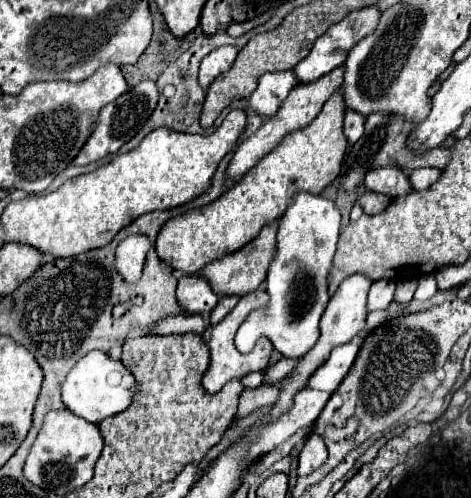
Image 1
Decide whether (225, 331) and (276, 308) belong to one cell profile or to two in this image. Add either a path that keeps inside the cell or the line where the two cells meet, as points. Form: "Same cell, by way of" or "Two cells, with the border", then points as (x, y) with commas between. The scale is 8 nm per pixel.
Two cells, with the border (266, 292), (269, 294), (269, 300), (266, 302), (266, 305), (250, 312), (239, 327), (234, 340), (235, 347), (237, 348)

